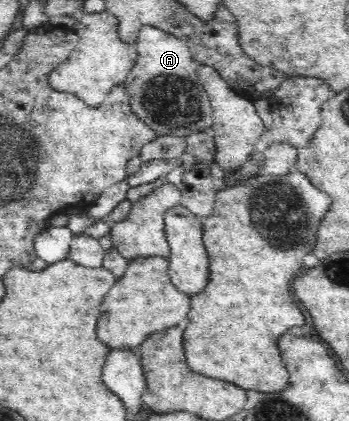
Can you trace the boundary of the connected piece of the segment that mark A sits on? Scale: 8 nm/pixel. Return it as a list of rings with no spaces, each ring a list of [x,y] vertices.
[[[145,25],[134,45],[138,50],[137,62],[133,65],[123,87],[129,95],[131,109],[139,120],[150,126],[158,136],[186,137],[199,131],[210,131],[214,123],[212,107],[203,83],[198,78],[196,69],[199,64],[193,59],[188,42],[154,26]]]

